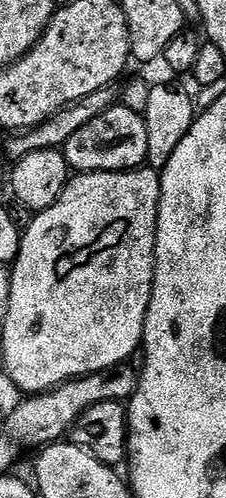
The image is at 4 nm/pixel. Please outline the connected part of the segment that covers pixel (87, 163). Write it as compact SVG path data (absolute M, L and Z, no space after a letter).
M124 105L109 107L99 117L87 121L63 148L65 160L77 173L91 171L132 171L144 164L147 155L145 120L136 111Z

